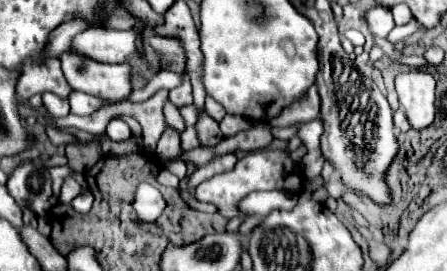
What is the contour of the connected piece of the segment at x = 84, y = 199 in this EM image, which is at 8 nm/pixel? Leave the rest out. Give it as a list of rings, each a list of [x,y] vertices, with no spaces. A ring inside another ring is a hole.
[[[89,190],[84,191],[71,202],[73,209],[81,214],[88,213],[93,205],[94,196]]]

